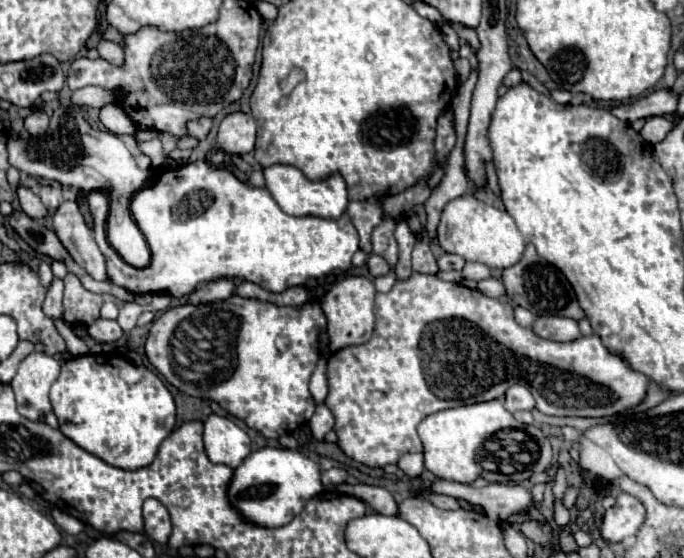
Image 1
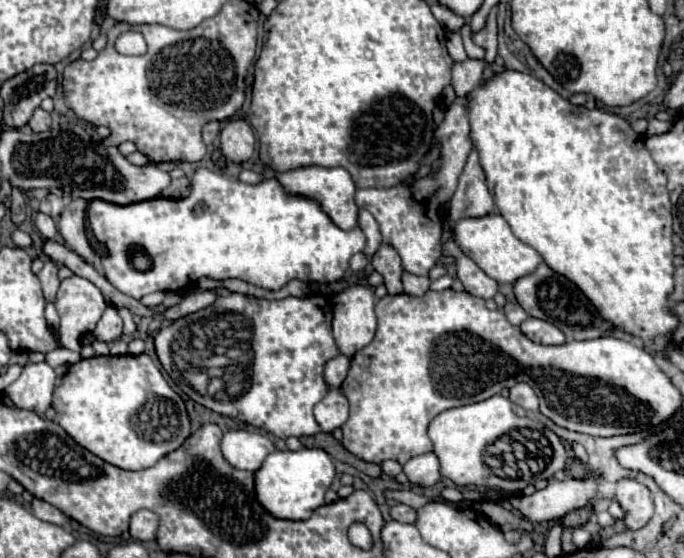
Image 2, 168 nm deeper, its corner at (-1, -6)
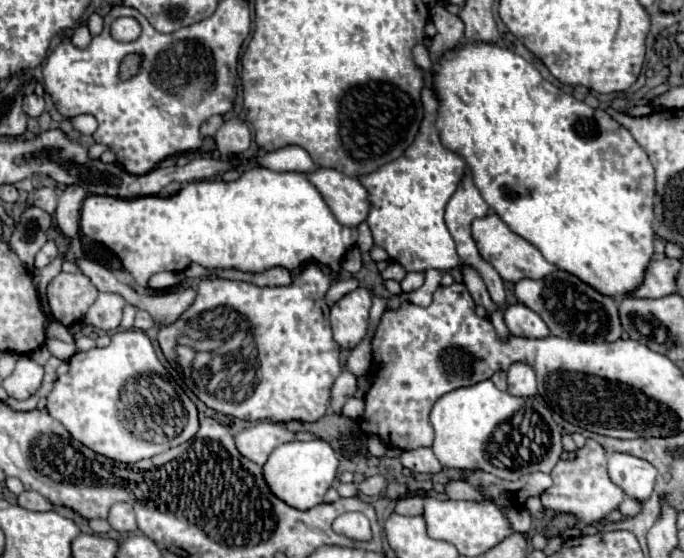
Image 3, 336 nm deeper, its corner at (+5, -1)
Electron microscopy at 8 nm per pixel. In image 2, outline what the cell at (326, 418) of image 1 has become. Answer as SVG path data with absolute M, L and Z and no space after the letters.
M332 388L328 396L316 404L316 420L324 432L340 428L348 420L348 398L342 388Z

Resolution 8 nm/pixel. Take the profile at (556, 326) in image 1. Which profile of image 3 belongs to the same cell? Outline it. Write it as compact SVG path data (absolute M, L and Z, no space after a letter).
M516 303L516 305L510 305L506 311L504 311L504 321L506 321L506 327L512 335L518 335L518 337L530 337L530 339L542 339L542 337L548 337L550 331L546 327L546 323L528 307L524 307L522 303Z

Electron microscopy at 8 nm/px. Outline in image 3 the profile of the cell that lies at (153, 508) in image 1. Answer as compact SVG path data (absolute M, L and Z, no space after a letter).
M116 503L112 505L110 509L110 515L108 515L108 523L116 529L116 531L126 531L126 533L136 533L138 527L136 527L136 515L134 515L134 509L130 503Z

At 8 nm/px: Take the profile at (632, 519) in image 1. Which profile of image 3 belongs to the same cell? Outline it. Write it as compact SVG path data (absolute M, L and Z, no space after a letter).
M626 453L608 455L608 475L612 483L628 497L636 497L636 501L646 501L652 495L656 481L656 469L648 461Z

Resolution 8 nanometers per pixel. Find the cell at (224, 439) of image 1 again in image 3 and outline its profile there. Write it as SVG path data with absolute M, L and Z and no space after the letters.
M272 421L254 423L252 427L246 427L234 435L236 449L240 451L240 455L244 455L246 459L250 459L258 465L266 463L266 459L274 447L288 443L292 439L294 439L294 433L290 433L286 429L286 425L272 423Z

